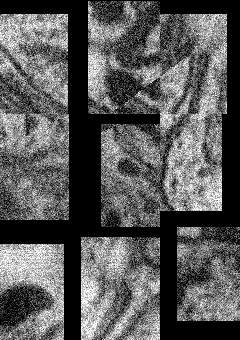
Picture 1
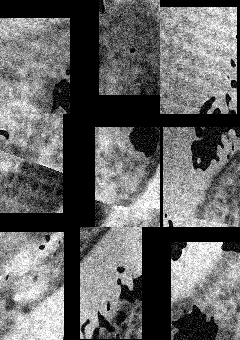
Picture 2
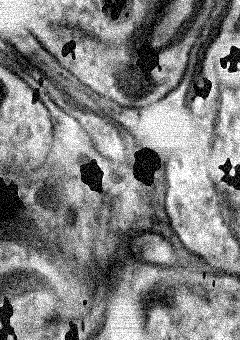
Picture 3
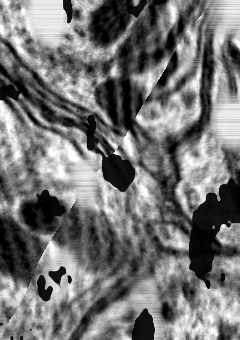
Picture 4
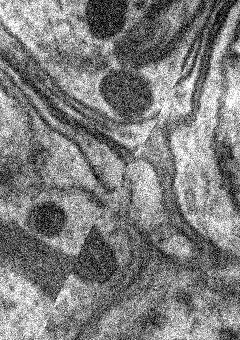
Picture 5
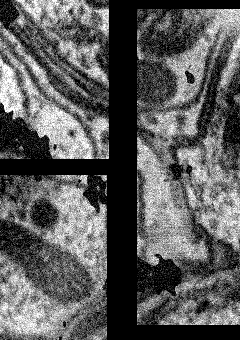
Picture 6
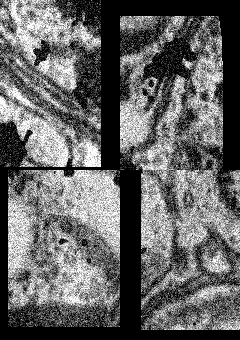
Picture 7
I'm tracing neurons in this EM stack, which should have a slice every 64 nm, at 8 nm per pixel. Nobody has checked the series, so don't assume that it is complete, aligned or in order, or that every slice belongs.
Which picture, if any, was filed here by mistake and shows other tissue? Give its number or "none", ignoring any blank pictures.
2

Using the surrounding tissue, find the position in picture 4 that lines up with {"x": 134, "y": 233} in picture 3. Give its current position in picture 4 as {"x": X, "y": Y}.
{"x": 149, "y": 221}

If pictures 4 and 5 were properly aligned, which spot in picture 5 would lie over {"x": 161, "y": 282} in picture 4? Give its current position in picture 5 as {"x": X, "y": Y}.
{"x": 150, "y": 288}

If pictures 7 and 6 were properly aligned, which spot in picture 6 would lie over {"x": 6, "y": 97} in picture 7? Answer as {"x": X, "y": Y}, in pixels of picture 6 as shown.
{"x": 34, "y": 84}

